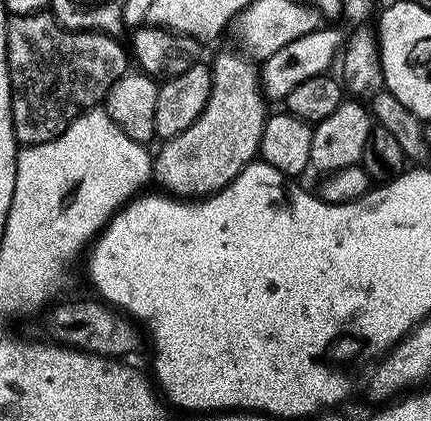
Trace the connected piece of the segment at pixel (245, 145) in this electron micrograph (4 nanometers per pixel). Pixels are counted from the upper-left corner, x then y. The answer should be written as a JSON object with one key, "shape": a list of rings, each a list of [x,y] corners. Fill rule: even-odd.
{"shape":[[[243,52],[224,53],[216,62],[211,62],[212,94],[210,103],[206,103],[206,111],[190,127],[190,131],[182,131],[172,141],[165,141],[154,157],[154,181],[160,184],[165,194],[177,199],[203,199],[221,193],[248,165],[253,164],[260,156],[260,144],[264,128],[270,116],[269,102],[264,96],[262,73],[255,60],[249,59]]]}

